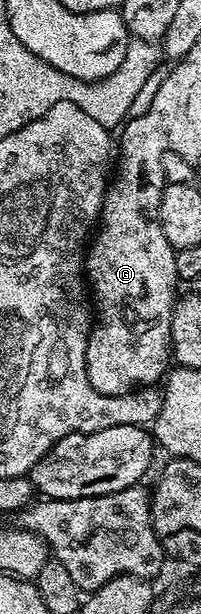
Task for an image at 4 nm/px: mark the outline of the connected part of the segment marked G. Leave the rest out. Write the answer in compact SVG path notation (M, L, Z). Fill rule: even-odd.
M102 208L99 244L91 257L94 327L88 333L84 363L86 378L98 394L125 396L165 379L172 351L170 322L178 299L176 253L154 214L144 228L108 228L108 212ZM140 338L146 338L146 350L132 350Z

